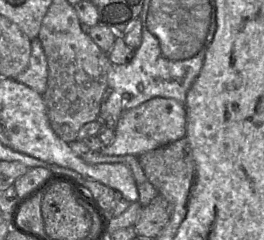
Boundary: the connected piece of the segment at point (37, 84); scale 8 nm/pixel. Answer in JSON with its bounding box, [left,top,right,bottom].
[16,38,48,95]

